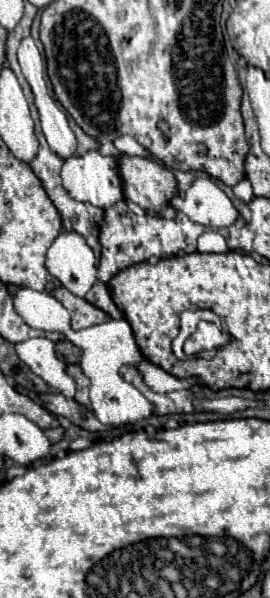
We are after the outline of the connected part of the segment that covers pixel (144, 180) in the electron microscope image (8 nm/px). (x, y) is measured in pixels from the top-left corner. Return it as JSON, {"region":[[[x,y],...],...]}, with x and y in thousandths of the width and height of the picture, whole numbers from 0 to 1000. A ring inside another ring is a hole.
{"region":[[[444,259],[437,283],[459,329],[541,353],[600,353],[652,323],[637,286],[548,263]]]}

